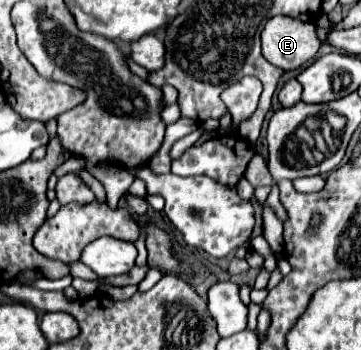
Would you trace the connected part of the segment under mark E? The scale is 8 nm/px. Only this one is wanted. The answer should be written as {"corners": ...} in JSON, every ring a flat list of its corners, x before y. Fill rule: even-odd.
{"corners":[[274,16,262,30,264,58,282,68,294,70,316,56,320,40,312,22,302,22,290,16]]}

